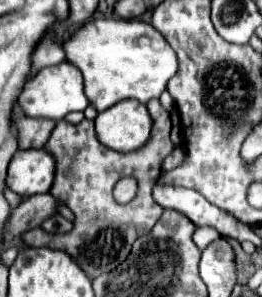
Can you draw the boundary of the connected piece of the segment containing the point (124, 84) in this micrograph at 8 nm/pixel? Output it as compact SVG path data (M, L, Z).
M125 19L87 21L83 27L73 31L69 39L65 39L65 57L71 65L75 65L83 73L85 95L89 97L89 103L97 111L105 111L123 99L137 99L141 103L147 103L149 99L159 99L161 93L167 89L167 81L177 73L177 57L173 49L163 39L163 35L157 33L157 29L153 29L145 21L125 21Z

